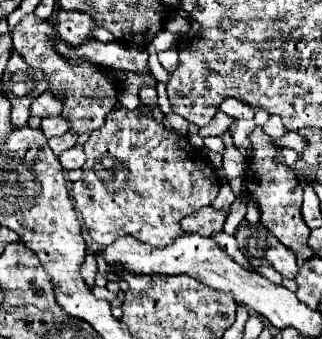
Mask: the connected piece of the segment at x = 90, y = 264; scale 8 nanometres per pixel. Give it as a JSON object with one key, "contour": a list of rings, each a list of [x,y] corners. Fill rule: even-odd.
{"contour":[[[86,255],[86,261],[82,263],[82,277],[88,281],[90,287],[94,287],[94,275],[96,275],[98,267],[96,267],[96,257],[94,255]]]}

